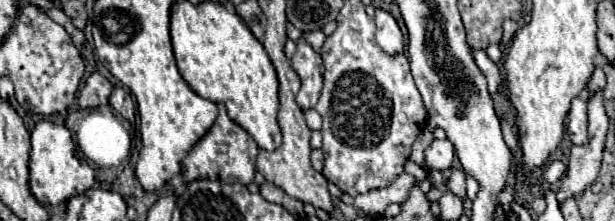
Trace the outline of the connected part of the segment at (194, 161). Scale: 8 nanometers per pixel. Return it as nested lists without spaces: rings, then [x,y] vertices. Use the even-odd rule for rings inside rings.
[[[222,102],[218,104],[218,110],[220,110],[220,114],[218,114],[214,126],[210,128],[210,132],[184,158],[182,176],[186,182],[192,182],[196,178],[216,178],[222,182],[250,184],[256,174],[258,146],[256,146],[254,138],[226,114],[226,106]]]

